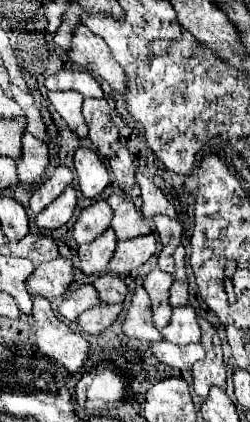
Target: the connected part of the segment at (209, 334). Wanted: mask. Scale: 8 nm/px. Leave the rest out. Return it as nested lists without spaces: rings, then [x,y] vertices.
[[[199,318],[199,326],[201,326],[201,344],[205,348],[205,358],[193,364],[191,374],[193,374],[195,394],[207,398],[211,386],[225,388],[225,364],[223,364],[221,342],[215,328],[205,318]]]

